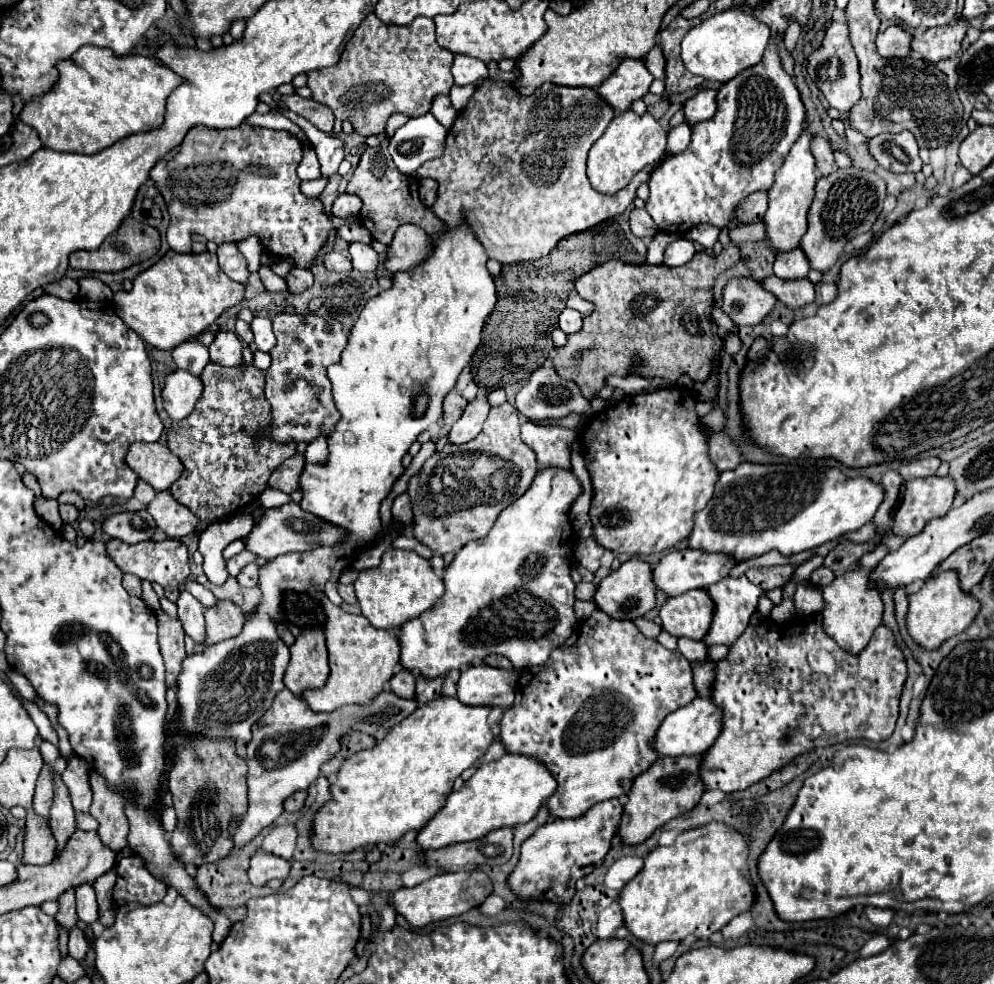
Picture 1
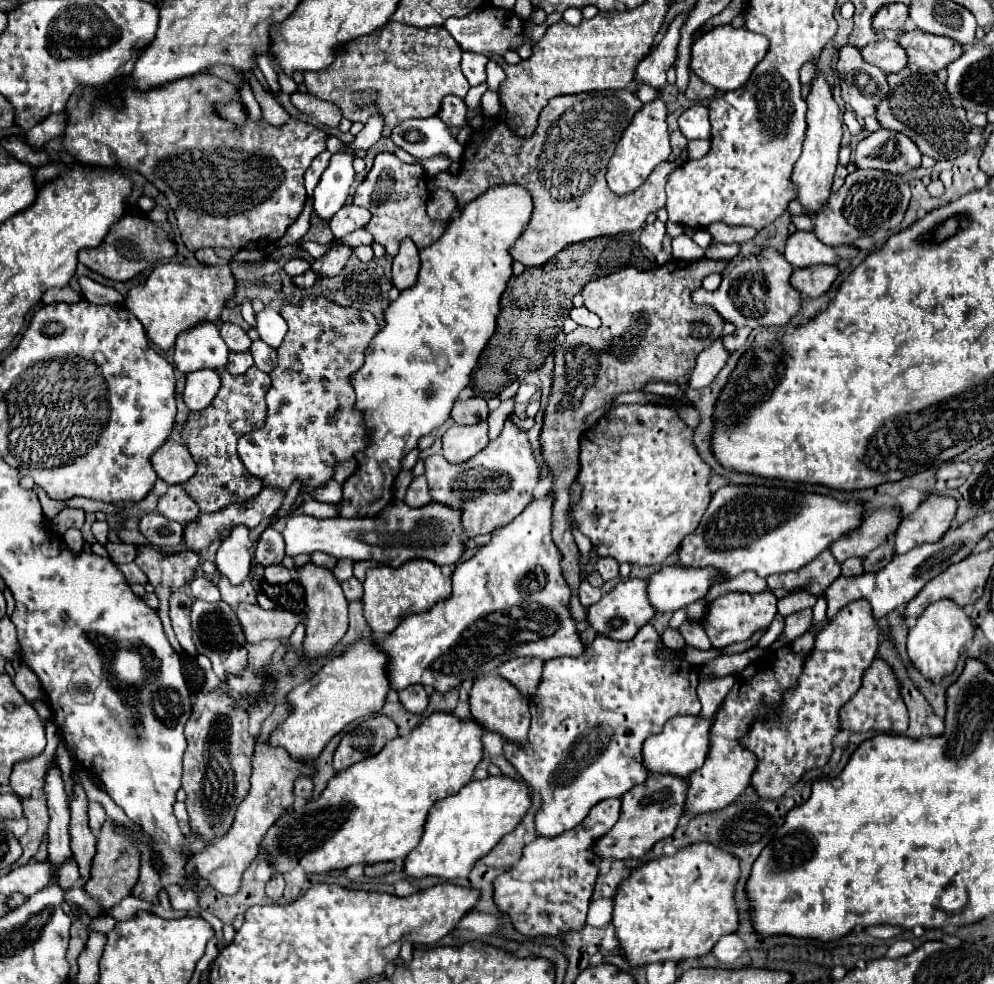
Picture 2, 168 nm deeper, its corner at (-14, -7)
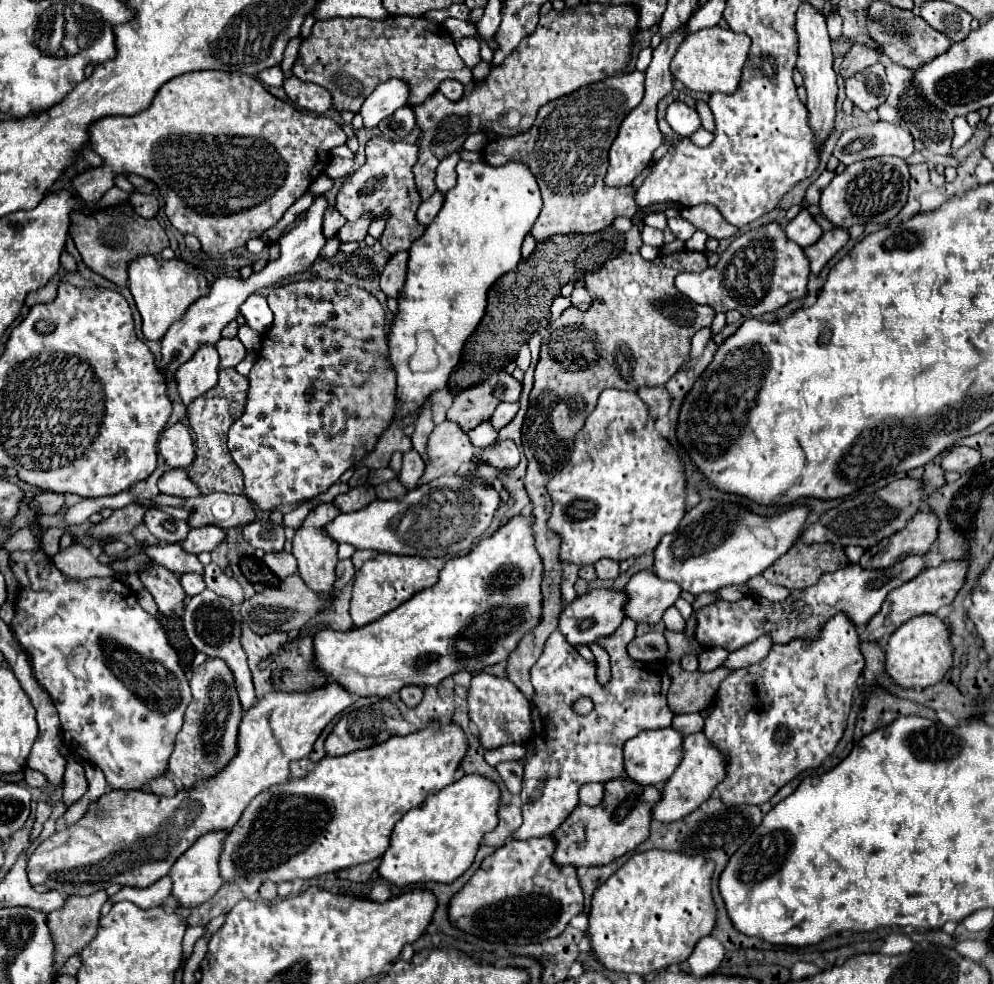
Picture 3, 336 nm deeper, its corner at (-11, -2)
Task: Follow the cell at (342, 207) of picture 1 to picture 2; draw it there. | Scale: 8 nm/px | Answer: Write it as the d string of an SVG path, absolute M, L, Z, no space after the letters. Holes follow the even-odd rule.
M345 204L329 222L329 228L335 236L335 240L341 240L343 236L359 230L359 228L365 228L367 222L369 222L371 214L361 208L361 206L355 206L355 204Z

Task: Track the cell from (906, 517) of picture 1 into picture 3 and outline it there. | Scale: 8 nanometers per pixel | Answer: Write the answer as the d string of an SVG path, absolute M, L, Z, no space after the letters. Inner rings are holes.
M918 511L902 531L886 537L884 541L880 541L880 545L868 549L862 555L860 565L864 569L882 569L892 567L906 555L924 555L936 541L938 525L940 519L934 511ZM866 555L870 557L866 559Z

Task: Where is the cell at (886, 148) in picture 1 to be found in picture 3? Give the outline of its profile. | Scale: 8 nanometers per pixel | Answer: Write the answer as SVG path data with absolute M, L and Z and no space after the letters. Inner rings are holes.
M870 123L852 127L842 133L836 143L834 157L844 165L852 165L862 159L894 155L900 159L908 159L914 153L912 135L898 123Z

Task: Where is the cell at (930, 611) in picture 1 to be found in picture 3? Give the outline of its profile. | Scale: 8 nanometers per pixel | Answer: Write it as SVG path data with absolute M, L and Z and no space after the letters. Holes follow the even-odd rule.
M920 615L904 623L896 633L892 633L886 643L886 671L900 687L930 687L942 681L950 671L954 659L954 649L950 643L950 627L938 615Z

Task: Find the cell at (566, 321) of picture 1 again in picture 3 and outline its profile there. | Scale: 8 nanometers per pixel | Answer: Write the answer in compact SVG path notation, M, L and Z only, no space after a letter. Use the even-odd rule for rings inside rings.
M576 287L570 301L572 301L572 307L576 307L580 311L586 311L590 307L590 303L592 303L592 299L590 299L590 295L588 295L588 291L584 287Z

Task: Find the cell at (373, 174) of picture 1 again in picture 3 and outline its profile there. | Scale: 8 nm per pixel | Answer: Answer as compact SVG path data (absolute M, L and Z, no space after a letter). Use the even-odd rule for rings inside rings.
M382 137L370 139L366 143L366 163L354 171L342 185L338 197L336 197L336 209L346 217L346 221L354 223L364 213L372 213L374 219L380 219L384 213L390 213L384 233L380 235L380 245L390 255L398 251L408 251L410 245L424 235L426 227L416 221L416 209L422 203L412 167L418 161L418 147L402 141L386 141Z

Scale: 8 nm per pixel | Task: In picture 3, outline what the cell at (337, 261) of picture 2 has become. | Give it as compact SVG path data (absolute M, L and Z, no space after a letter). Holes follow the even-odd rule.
M360 217L360 221L356 221L356 223L346 223L346 225L336 233L336 237L340 239L340 243L364 241L370 223L372 223L372 217Z

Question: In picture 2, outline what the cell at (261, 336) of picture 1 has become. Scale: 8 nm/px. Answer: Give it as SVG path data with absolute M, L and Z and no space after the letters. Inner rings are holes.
M265 308L255 314L255 328L259 332L259 338L263 342L267 342L271 348L277 348L287 334L285 320L281 318L279 312L275 312L271 308Z

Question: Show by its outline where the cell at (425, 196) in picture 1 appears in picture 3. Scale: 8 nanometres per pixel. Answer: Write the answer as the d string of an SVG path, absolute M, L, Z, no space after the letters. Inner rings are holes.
M436 191L432 197L428 197L426 201L422 201L422 205L418 207L416 219L418 219L420 223L424 223L424 225L432 223L432 221L434 221L434 217L438 215L438 211L440 211L440 207L442 207L442 205L444 205L444 193Z

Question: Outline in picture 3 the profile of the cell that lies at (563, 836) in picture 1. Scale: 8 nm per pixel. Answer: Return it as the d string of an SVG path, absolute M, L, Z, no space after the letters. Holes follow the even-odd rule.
M540 837L540 839L526 839L526 841L518 841L518 839L512 839L508 841L504 847L496 849L492 855L488 855L484 861L482 861L482 867L478 869L478 873L474 873L474 877L462 887L462 891L450 901L450 921L452 925L460 927L462 931L466 933L472 933L472 935L478 935L486 941L492 941L492 943L510 943L510 945L528 945L528 943L540 943L540 941L546 941L546 939L552 939L556 935L560 935L570 919L584 907L584 895L582 895L582 889L580 889L580 881L578 881L578 873L576 873L576 867L574 865L556 865L552 855L554 855L554 849L556 849L556 839L554 837Z

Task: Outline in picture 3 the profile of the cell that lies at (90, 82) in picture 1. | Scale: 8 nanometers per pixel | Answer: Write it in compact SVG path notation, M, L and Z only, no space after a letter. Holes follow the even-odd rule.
M194 71L194 73L186 73L186 75L180 75L180 77L174 77L170 79L168 83L164 83L158 93L154 95L152 103L148 109L136 113L136 115L130 115L130 117L102 117L98 121L94 121L90 127L88 127L88 145L94 153L98 153L102 157L102 165L98 169L90 169L82 175L82 183L74 183L74 189L76 193L92 203L92 201L98 201L110 187L114 187L114 177L116 175L122 175L122 173L136 173L144 179L150 179L158 185L160 189L160 195L164 197L166 205L164 205L164 211L166 211L166 217L170 219L170 223L184 235L196 235L202 243L202 251L204 253L226 253L230 249L236 249L236 247L242 247L248 239L252 237L260 237L266 229L274 227L282 215L286 213L286 209L298 201L304 191L310 187L310 183L324 173L326 165L328 165L328 151L336 145L344 145L346 143L346 133L342 131L342 127L330 119L330 117L314 117L314 115L308 115L304 111L298 111L296 107L292 107L290 103L286 101L280 101L276 99L274 95L270 95L254 77L248 77L248 75L238 75L238 73L224 73L224 71Z

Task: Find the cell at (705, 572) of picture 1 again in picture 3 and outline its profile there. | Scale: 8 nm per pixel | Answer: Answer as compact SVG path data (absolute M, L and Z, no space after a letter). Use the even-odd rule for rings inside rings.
M640 571L632 575L624 589L630 595L626 615L638 623L658 623L664 611L674 605L682 593L680 585L664 581L652 571Z

